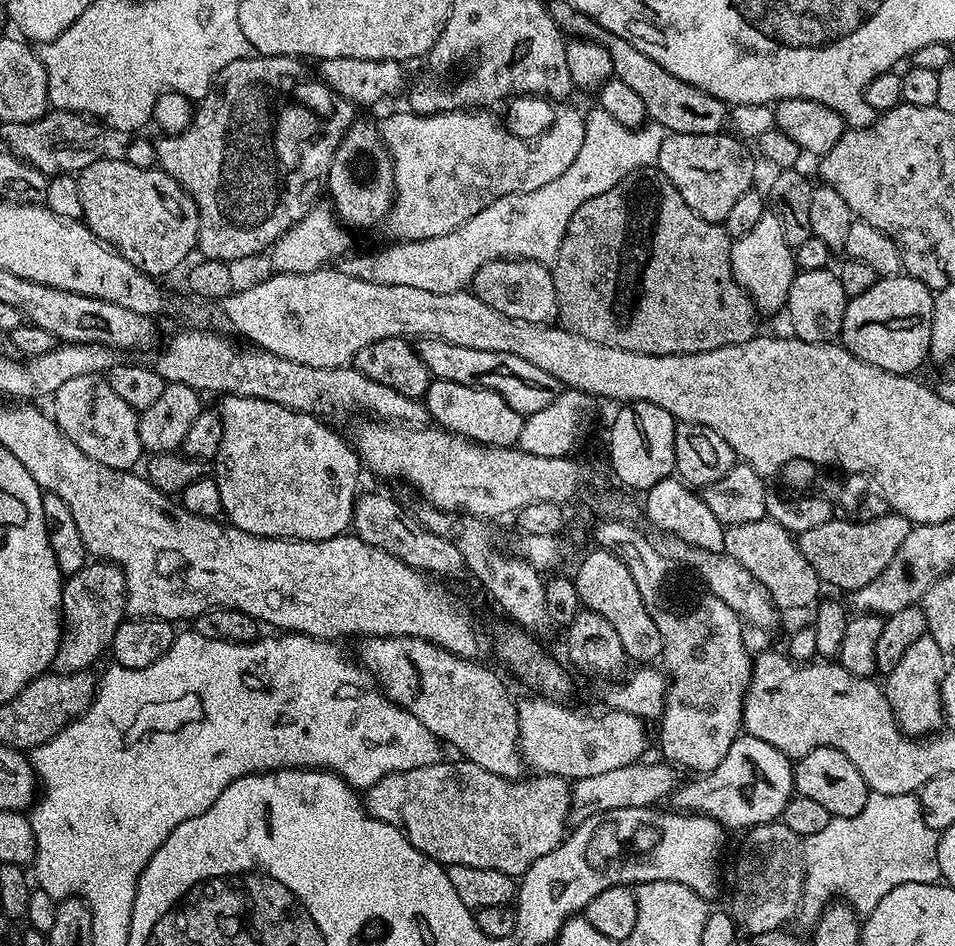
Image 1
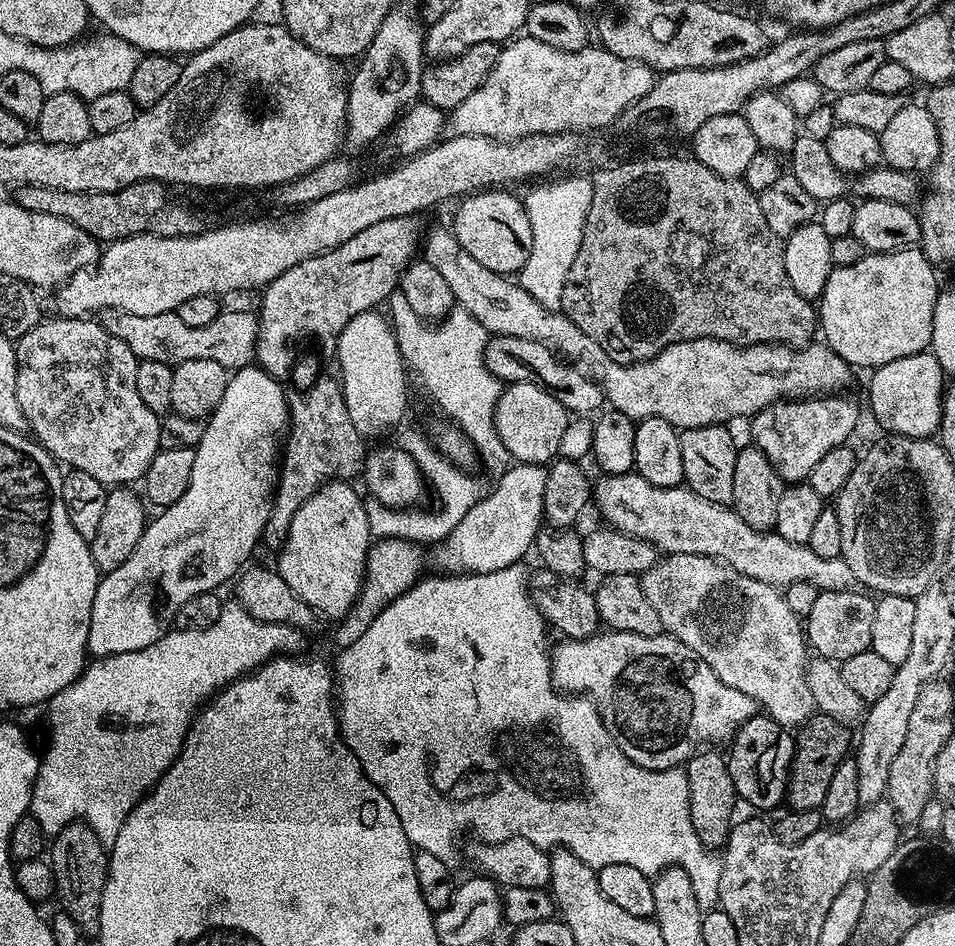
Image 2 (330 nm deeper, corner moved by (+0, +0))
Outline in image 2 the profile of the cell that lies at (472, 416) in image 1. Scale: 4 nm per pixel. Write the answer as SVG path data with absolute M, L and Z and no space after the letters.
M518 382L501 391L493 422L505 453L513 456L513 461L525 466L544 466L560 456L559 446L570 423L570 413L542 386Z

